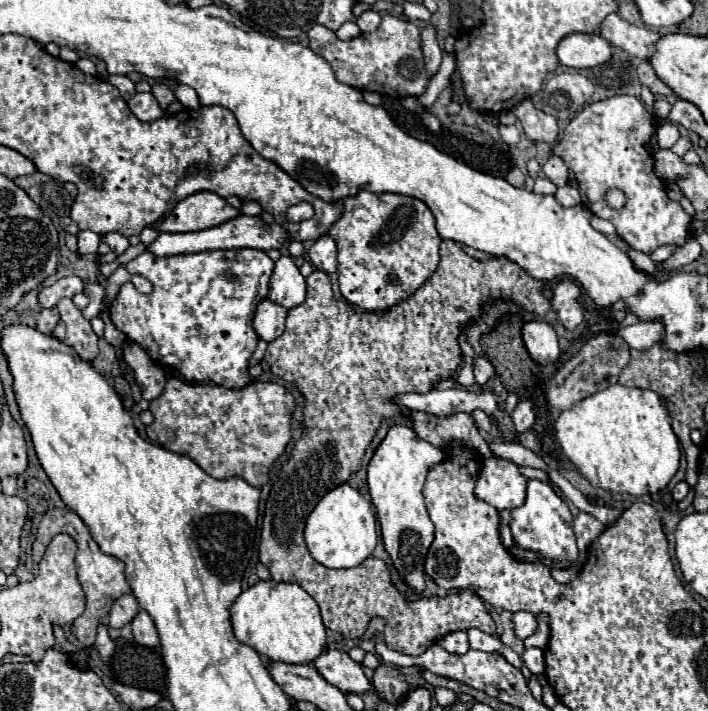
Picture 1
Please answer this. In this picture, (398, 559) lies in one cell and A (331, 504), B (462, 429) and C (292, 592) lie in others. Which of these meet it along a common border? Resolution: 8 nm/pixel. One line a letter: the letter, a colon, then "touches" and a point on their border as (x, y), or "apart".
A: touches (376, 518)
B: touches (425, 439)
C: apart

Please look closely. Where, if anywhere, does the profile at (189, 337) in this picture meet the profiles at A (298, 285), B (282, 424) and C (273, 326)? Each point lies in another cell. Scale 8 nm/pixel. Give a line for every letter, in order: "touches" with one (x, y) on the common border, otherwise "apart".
A: touches (269, 278)
B: touches (216, 383)
C: touches (253, 317)

